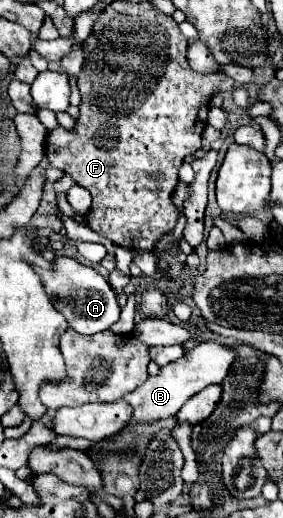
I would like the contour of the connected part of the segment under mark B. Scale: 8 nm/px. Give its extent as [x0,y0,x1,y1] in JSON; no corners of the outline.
[122,341,236,425]

